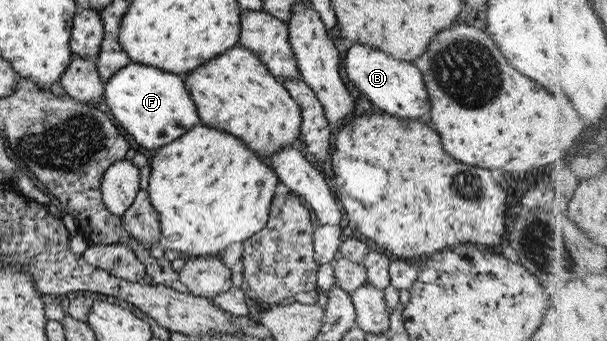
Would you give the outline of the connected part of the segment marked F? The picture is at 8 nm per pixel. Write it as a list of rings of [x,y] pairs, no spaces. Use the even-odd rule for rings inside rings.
[[[129,61],[102,84],[105,106],[108,106],[119,126],[143,148],[141,152],[151,154],[199,124],[194,102],[185,90],[182,80],[182,76]]]

